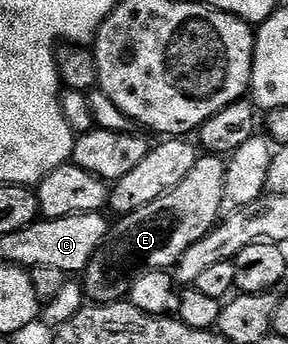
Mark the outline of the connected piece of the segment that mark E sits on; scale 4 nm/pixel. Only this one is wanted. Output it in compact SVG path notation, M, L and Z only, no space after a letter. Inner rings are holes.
M204 153L177 188L169 188L169 192L145 204L145 208L122 215L116 221L119 223L108 229L107 239L82 272L81 281L88 299L95 304L118 302L130 295L135 278L146 270L170 271L180 256L220 221L226 171L227 164L222 157Z

